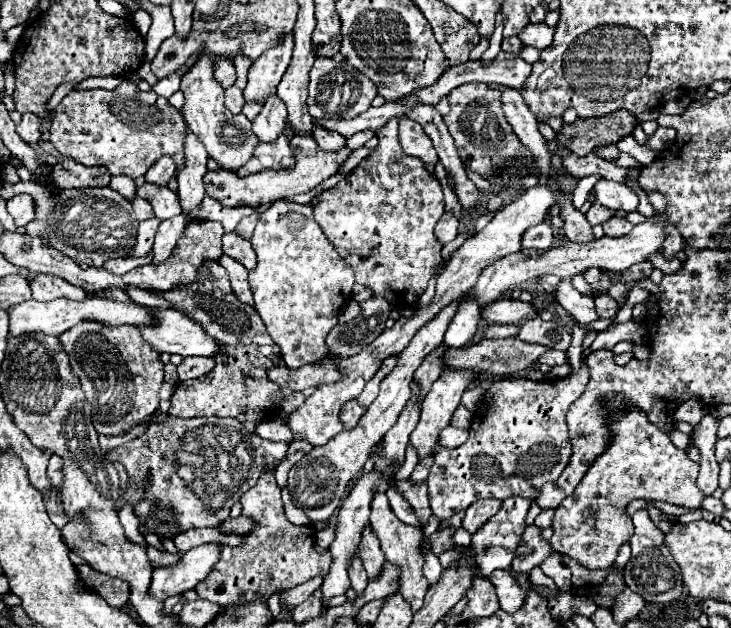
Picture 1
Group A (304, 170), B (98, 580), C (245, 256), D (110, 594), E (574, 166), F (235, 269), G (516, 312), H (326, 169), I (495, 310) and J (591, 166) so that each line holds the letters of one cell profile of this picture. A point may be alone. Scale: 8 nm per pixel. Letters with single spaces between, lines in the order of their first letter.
A H
B D
C
E J
F
G I

